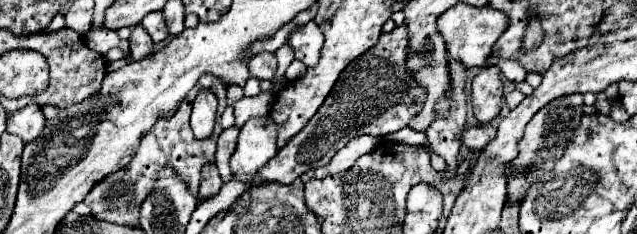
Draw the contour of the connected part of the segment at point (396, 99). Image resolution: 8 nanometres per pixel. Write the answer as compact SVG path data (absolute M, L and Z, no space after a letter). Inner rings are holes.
M397 26L391 32L381 34L379 42L373 48L355 58L341 72L333 90L329 92L321 108L315 112L315 116L309 120L309 124L305 124L305 128L297 136L293 136L285 144L285 148L277 152L275 158L269 160L269 164L255 176L253 184L291 184L303 172L313 170L315 166L325 166L333 158L333 154L343 148L351 138L363 134L385 136L399 128L405 128L425 100L425 94L417 88L413 78L407 78L407 40L407 28Z

